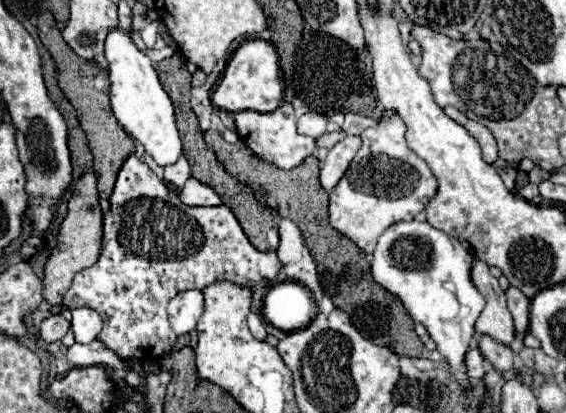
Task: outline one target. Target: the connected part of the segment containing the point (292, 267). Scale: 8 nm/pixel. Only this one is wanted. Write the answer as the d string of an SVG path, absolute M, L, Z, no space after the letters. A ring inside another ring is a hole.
M304 249L304 255L302 255L300 261L286 265L284 271L286 271L286 275L292 281L298 281L298 283L306 285L314 293L316 301L320 301L324 297L320 281L318 281L318 273L316 273L316 263L314 263L314 259L312 259L312 255L310 255L308 249Z

